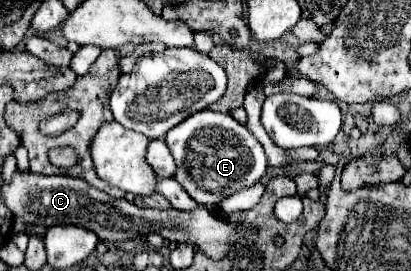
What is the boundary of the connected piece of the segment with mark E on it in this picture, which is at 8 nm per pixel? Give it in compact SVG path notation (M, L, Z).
M211 109L199 111L175 125L165 135L165 143L177 161L175 179L181 181L185 191L199 205L217 205L239 189L261 181L267 171L267 157L261 143L229 113L217 113Z

